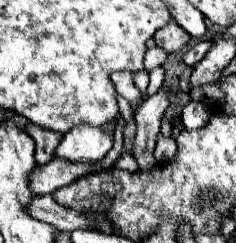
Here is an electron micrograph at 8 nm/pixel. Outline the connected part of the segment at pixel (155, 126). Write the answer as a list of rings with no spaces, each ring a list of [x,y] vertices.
[[[159,90],[157,94],[149,96],[143,100],[143,104],[135,112],[135,140],[133,140],[133,150],[131,154],[135,156],[141,172],[151,172],[155,168],[155,146],[157,146],[157,136],[161,132],[161,118],[169,106],[169,96],[165,90]]]

